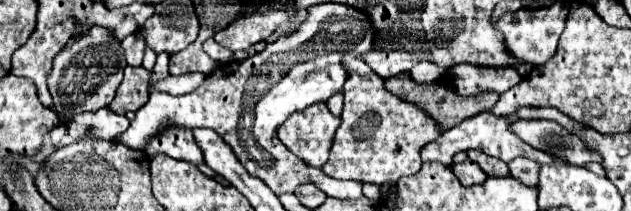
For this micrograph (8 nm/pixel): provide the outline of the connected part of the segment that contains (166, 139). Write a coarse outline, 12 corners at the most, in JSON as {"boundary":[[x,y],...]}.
{"boundary":[[168,126],[146,154],[170,154],[176,160],[202,164],[192,130]]}

